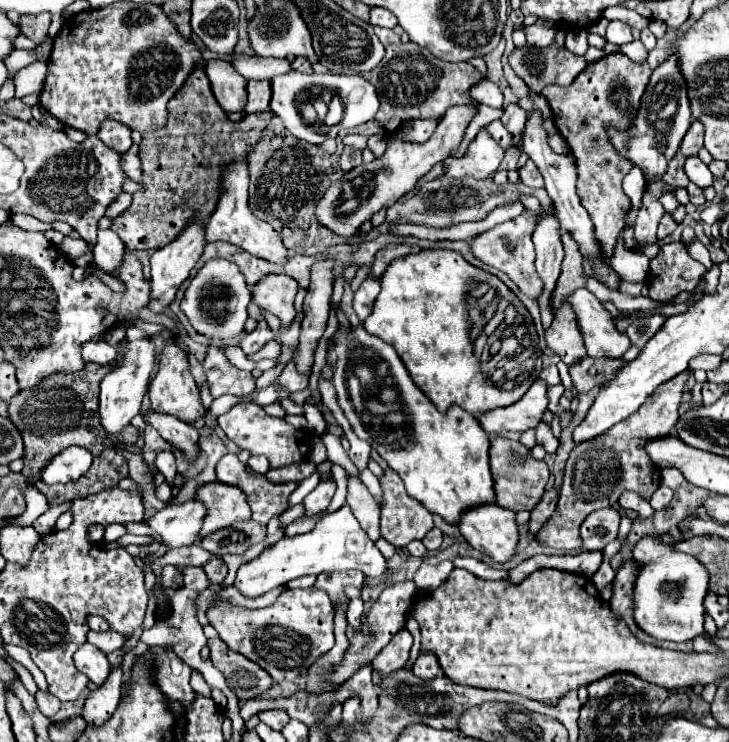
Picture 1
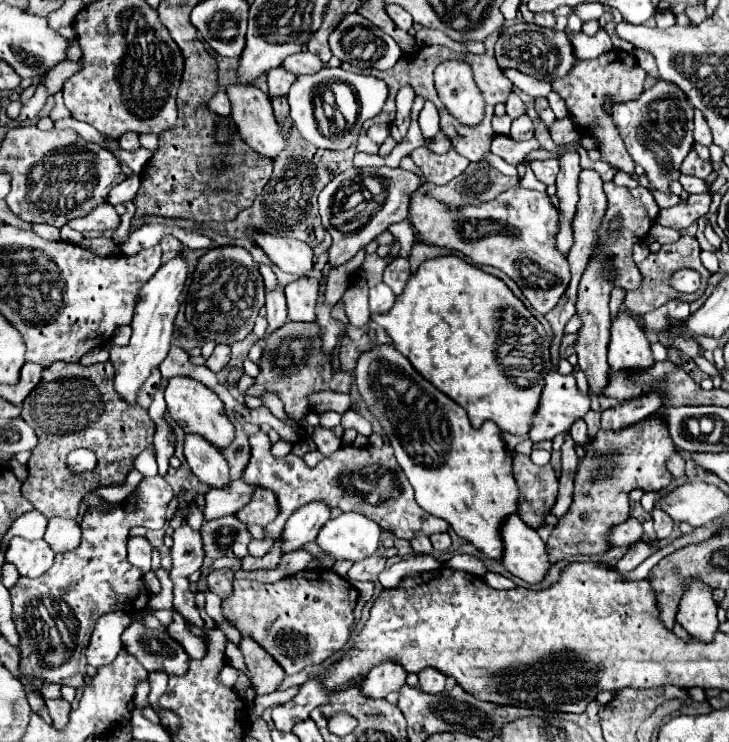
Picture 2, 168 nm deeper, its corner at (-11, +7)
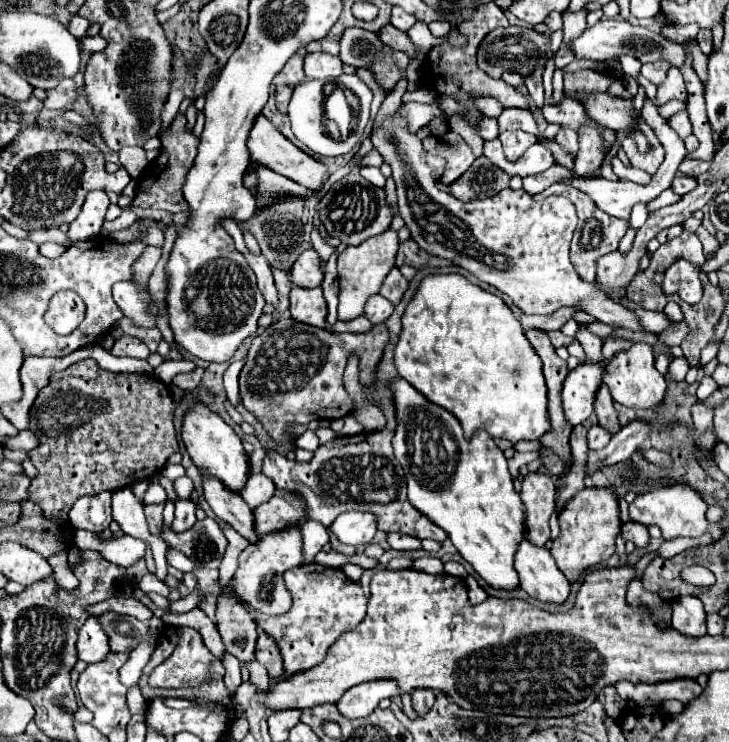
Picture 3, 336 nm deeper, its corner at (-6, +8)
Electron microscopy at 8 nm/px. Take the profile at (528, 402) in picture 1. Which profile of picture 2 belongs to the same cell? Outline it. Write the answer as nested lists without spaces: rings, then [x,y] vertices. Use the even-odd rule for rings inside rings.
[[[548,373],[546,385],[544,385],[544,393],[540,399],[540,407],[534,415],[534,423],[532,423],[532,431],[528,433],[528,437],[536,443],[536,441],[552,441],[556,435],[566,433],[574,421],[584,419],[584,415],[590,411],[590,397],[586,393],[580,393],[576,387],[576,379],[574,375],[560,375],[560,373]]]

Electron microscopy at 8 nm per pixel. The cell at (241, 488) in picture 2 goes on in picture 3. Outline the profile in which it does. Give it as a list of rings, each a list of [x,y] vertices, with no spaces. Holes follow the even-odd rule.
[[[253,474],[247,478],[245,486],[241,488],[241,498],[251,508],[255,508],[255,506],[267,502],[267,498],[271,498],[273,492],[275,492],[275,484],[265,474]]]

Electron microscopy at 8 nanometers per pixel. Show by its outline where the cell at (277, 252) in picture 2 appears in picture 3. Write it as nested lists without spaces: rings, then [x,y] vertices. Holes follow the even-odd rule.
[[[311,248],[311,250],[305,250],[297,260],[295,264],[289,268],[289,280],[297,286],[303,286],[303,288],[315,288],[315,286],[321,286],[323,282],[323,274],[321,274],[321,258],[319,254]]]

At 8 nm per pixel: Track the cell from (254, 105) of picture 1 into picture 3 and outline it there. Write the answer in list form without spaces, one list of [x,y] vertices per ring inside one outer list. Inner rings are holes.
[[[295,54],[287,60],[287,64],[283,66],[283,70],[273,78],[273,86],[295,86],[299,82],[305,80],[305,74],[303,74],[303,56]]]

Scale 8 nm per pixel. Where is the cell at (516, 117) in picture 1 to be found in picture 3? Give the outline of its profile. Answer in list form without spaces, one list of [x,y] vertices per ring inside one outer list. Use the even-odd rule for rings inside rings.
[[[513,130],[513,132],[501,132],[499,140],[503,144],[505,156],[509,160],[515,160],[515,158],[519,158],[519,154],[523,154],[523,150],[527,150],[527,146],[537,142],[537,136],[523,132],[523,130]]]

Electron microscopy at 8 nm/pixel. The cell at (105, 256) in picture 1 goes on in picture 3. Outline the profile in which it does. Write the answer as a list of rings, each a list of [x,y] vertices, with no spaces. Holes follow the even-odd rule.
[[[97,190],[87,194],[87,200],[83,204],[81,214],[71,222],[67,236],[73,240],[91,240],[99,234],[103,222],[105,222],[105,212],[109,206],[109,198],[105,192]]]

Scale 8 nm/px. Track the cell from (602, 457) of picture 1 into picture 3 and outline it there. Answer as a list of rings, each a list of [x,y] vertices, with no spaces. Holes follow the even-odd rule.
[[[583,488],[579,490],[559,512],[561,532],[551,544],[551,554],[557,562],[557,568],[569,578],[579,580],[581,572],[589,566],[595,566],[603,560],[609,560],[615,554],[615,538],[621,532],[619,520],[619,502],[617,494],[611,488]]]

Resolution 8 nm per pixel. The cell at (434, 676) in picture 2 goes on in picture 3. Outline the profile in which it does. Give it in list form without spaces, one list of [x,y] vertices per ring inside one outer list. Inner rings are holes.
[[[413,690],[411,692],[411,698],[413,698],[413,708],[419,714],[425,714],[425,710],[431,710],[431,706],[435,702],[433,690]]]

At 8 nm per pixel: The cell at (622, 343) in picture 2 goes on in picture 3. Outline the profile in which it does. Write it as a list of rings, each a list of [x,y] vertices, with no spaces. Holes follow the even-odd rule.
[[[633,342],[631,348],[617,352],[607,364],[605,364],[605,376],[603,382],[609,386],[611,396],[615,402],[625,406],[639,406],[639,408],[653,408],[659,406],[665,398],[667,382],[663,374],[655,368],[655,356],[653,348],[643,342]]]

